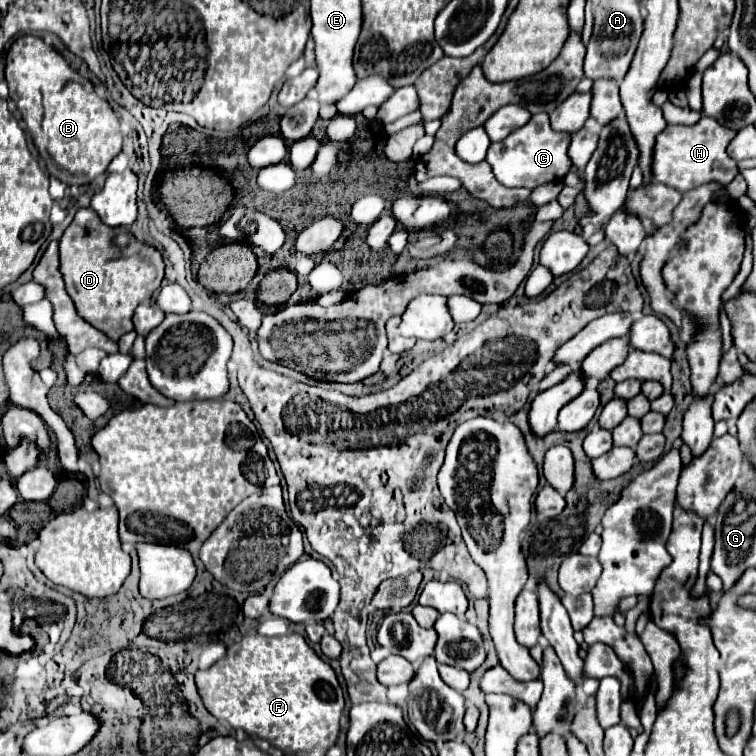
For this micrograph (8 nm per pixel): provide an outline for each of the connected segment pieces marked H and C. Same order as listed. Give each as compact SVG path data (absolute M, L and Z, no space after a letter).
M703 116L695 126L669 124L655 144L655 180L679 192L689 192L709 182L729 186L729 182L739 174L737 162L725 152L735 134L737 130L731 130L709 116Z
M545 112L535 114L531 124L517 128L507 140L491 144L487 152L487 162L493 168L495 178L507 188L527 188L535 190L547 182L563 182L571 168L571 158L567 156L567 148L571 142L571 134L555 132L549 124L549 116Z

